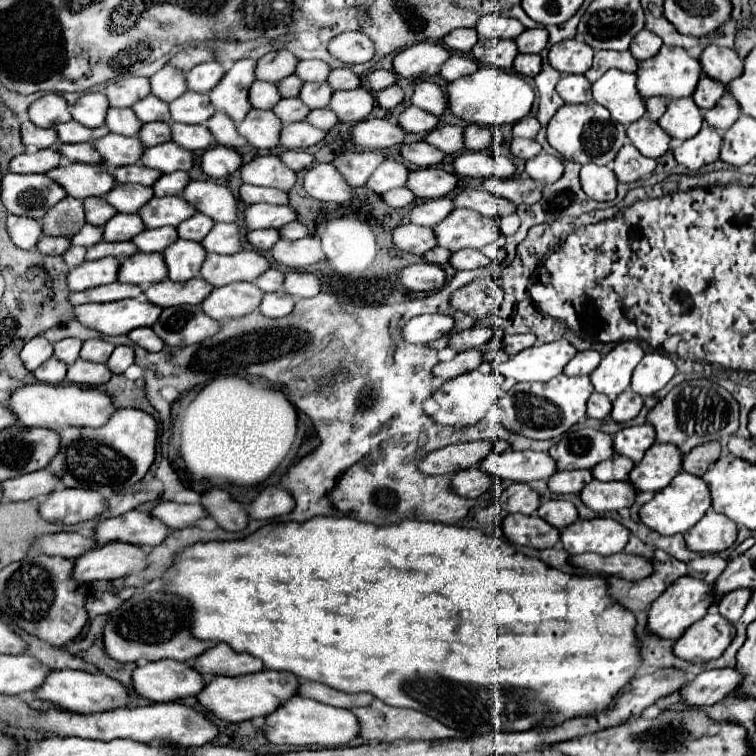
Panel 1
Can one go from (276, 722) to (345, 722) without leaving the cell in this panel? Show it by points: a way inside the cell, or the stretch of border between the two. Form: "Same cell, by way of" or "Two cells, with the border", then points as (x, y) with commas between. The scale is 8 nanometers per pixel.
Same cell, by way of (310, 723)

